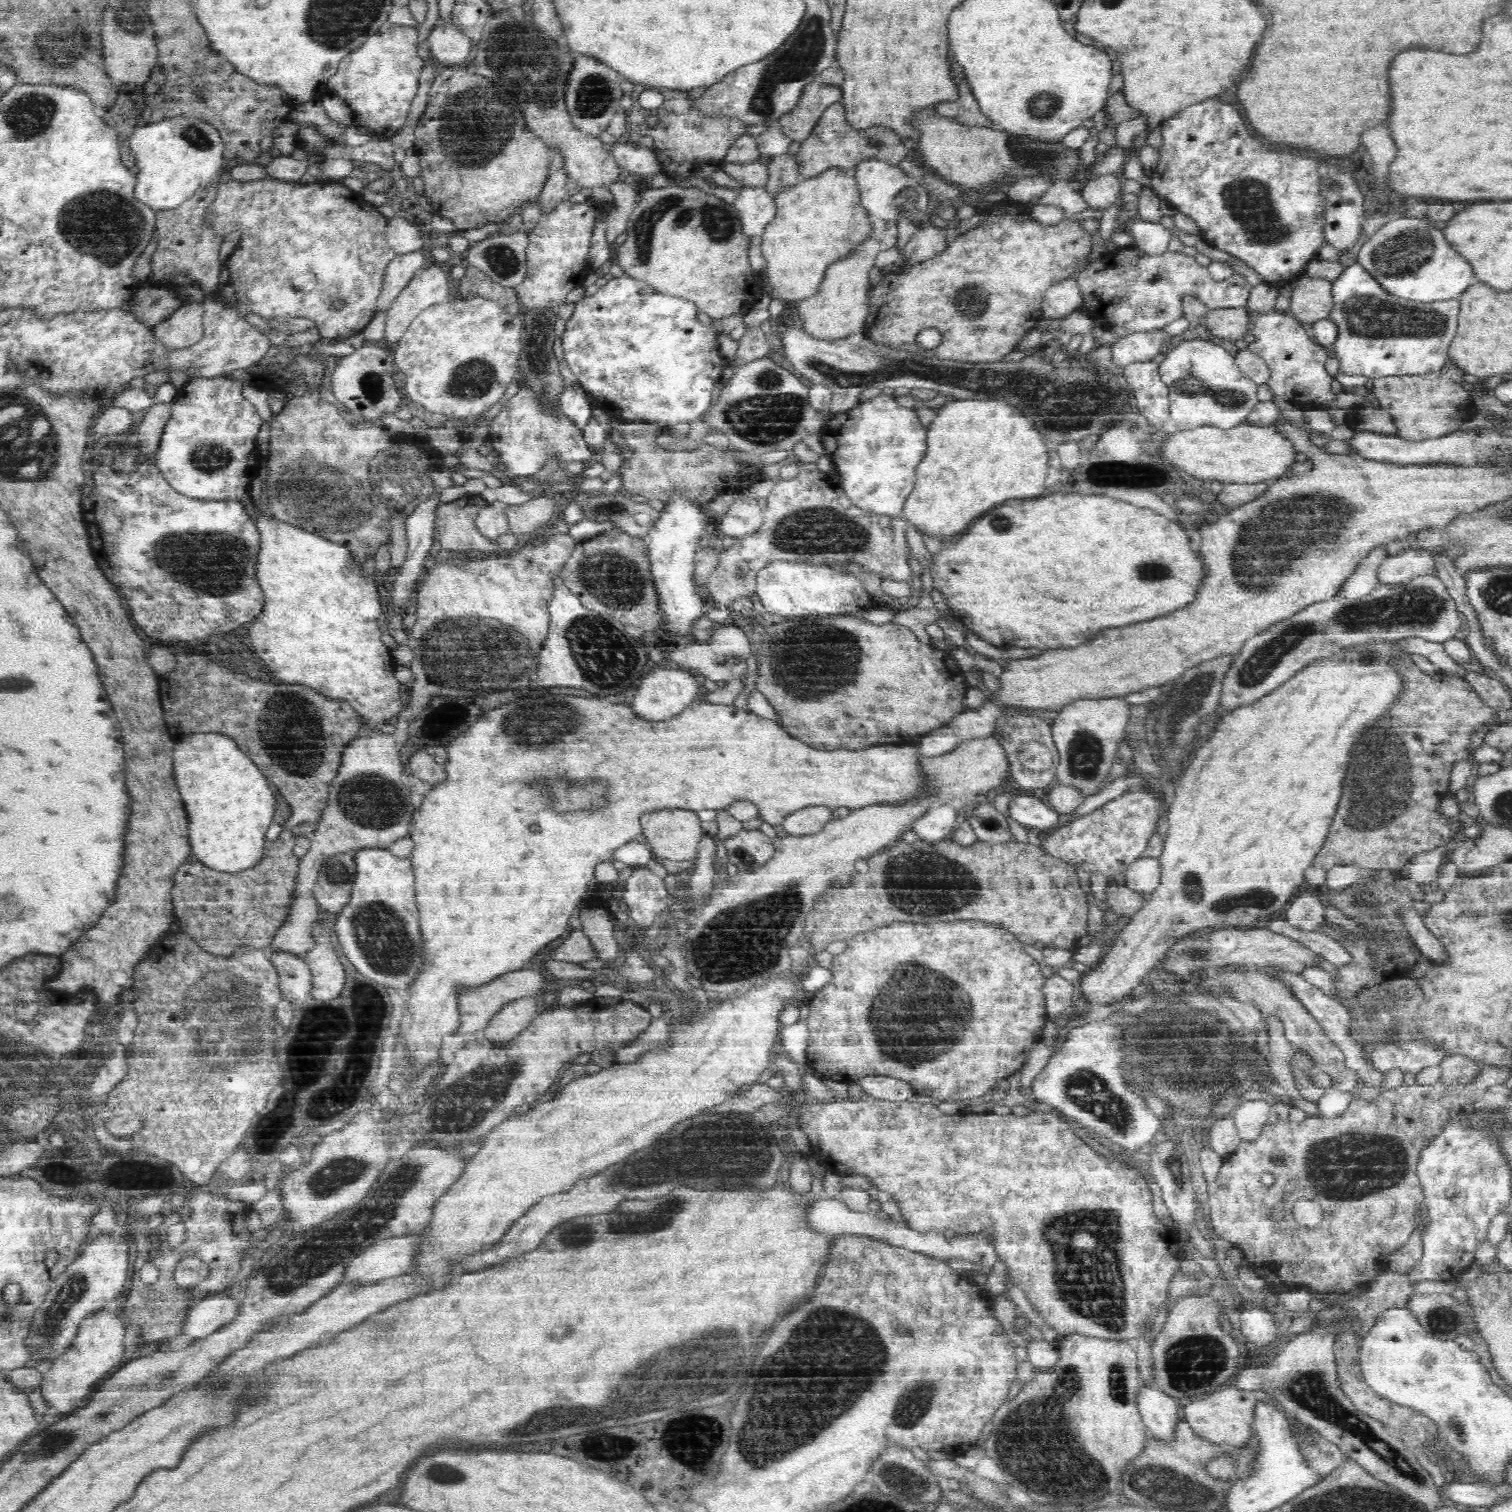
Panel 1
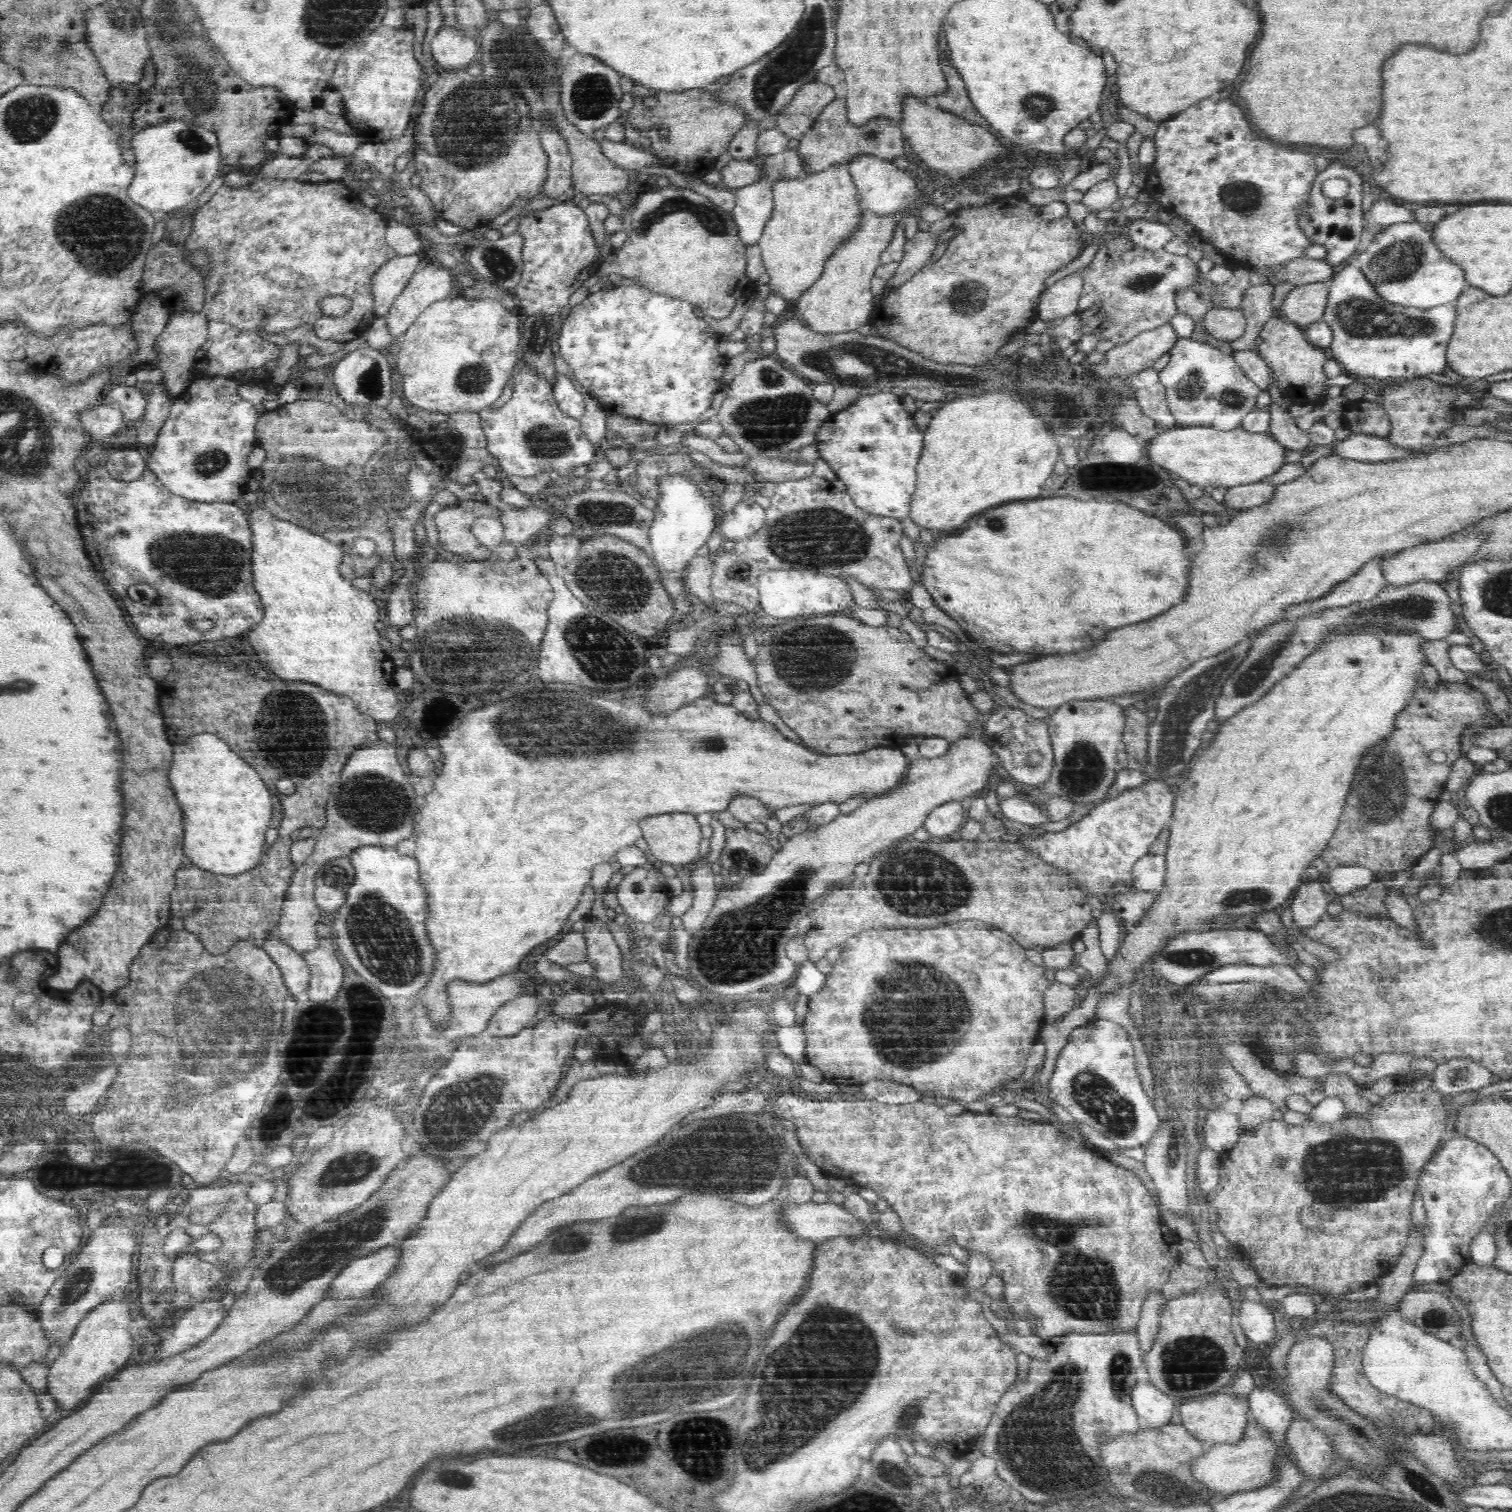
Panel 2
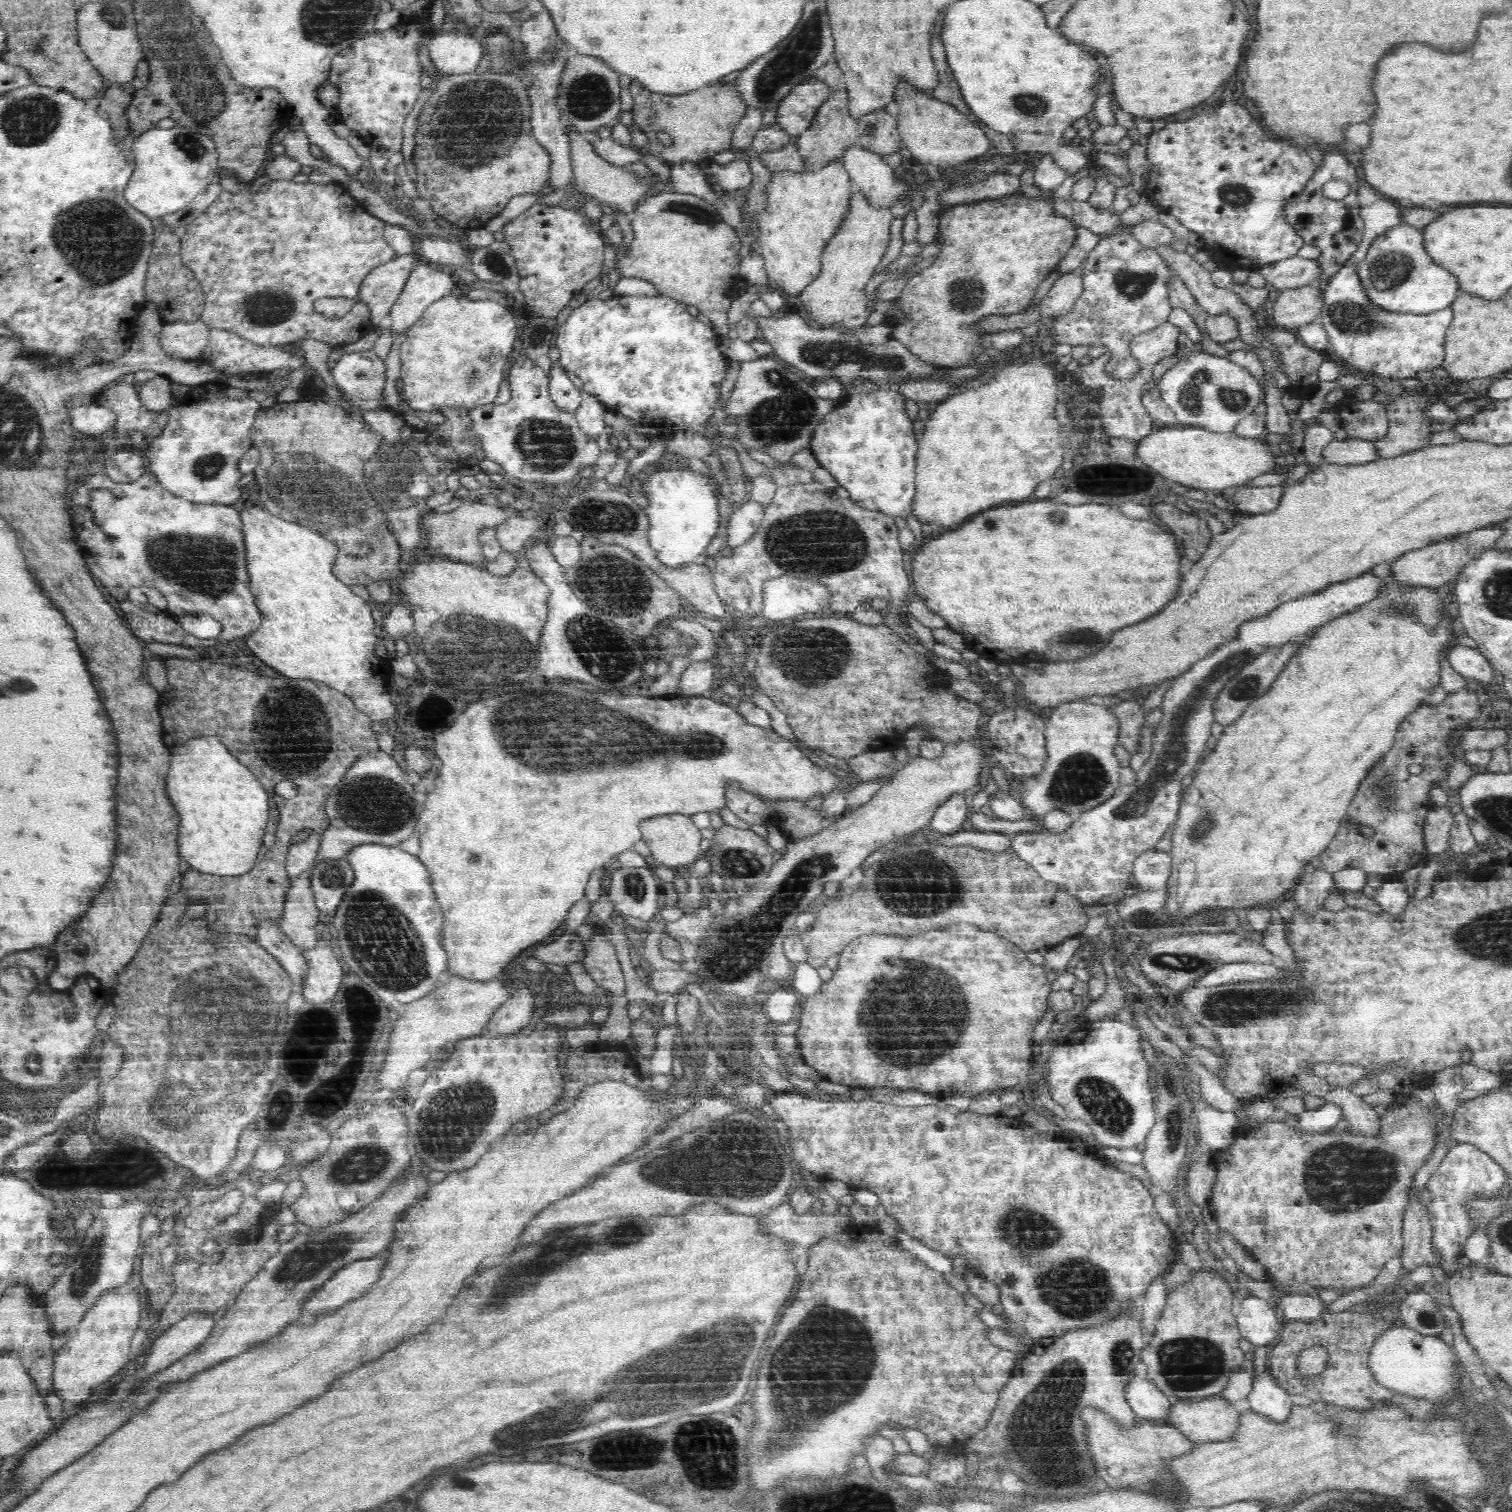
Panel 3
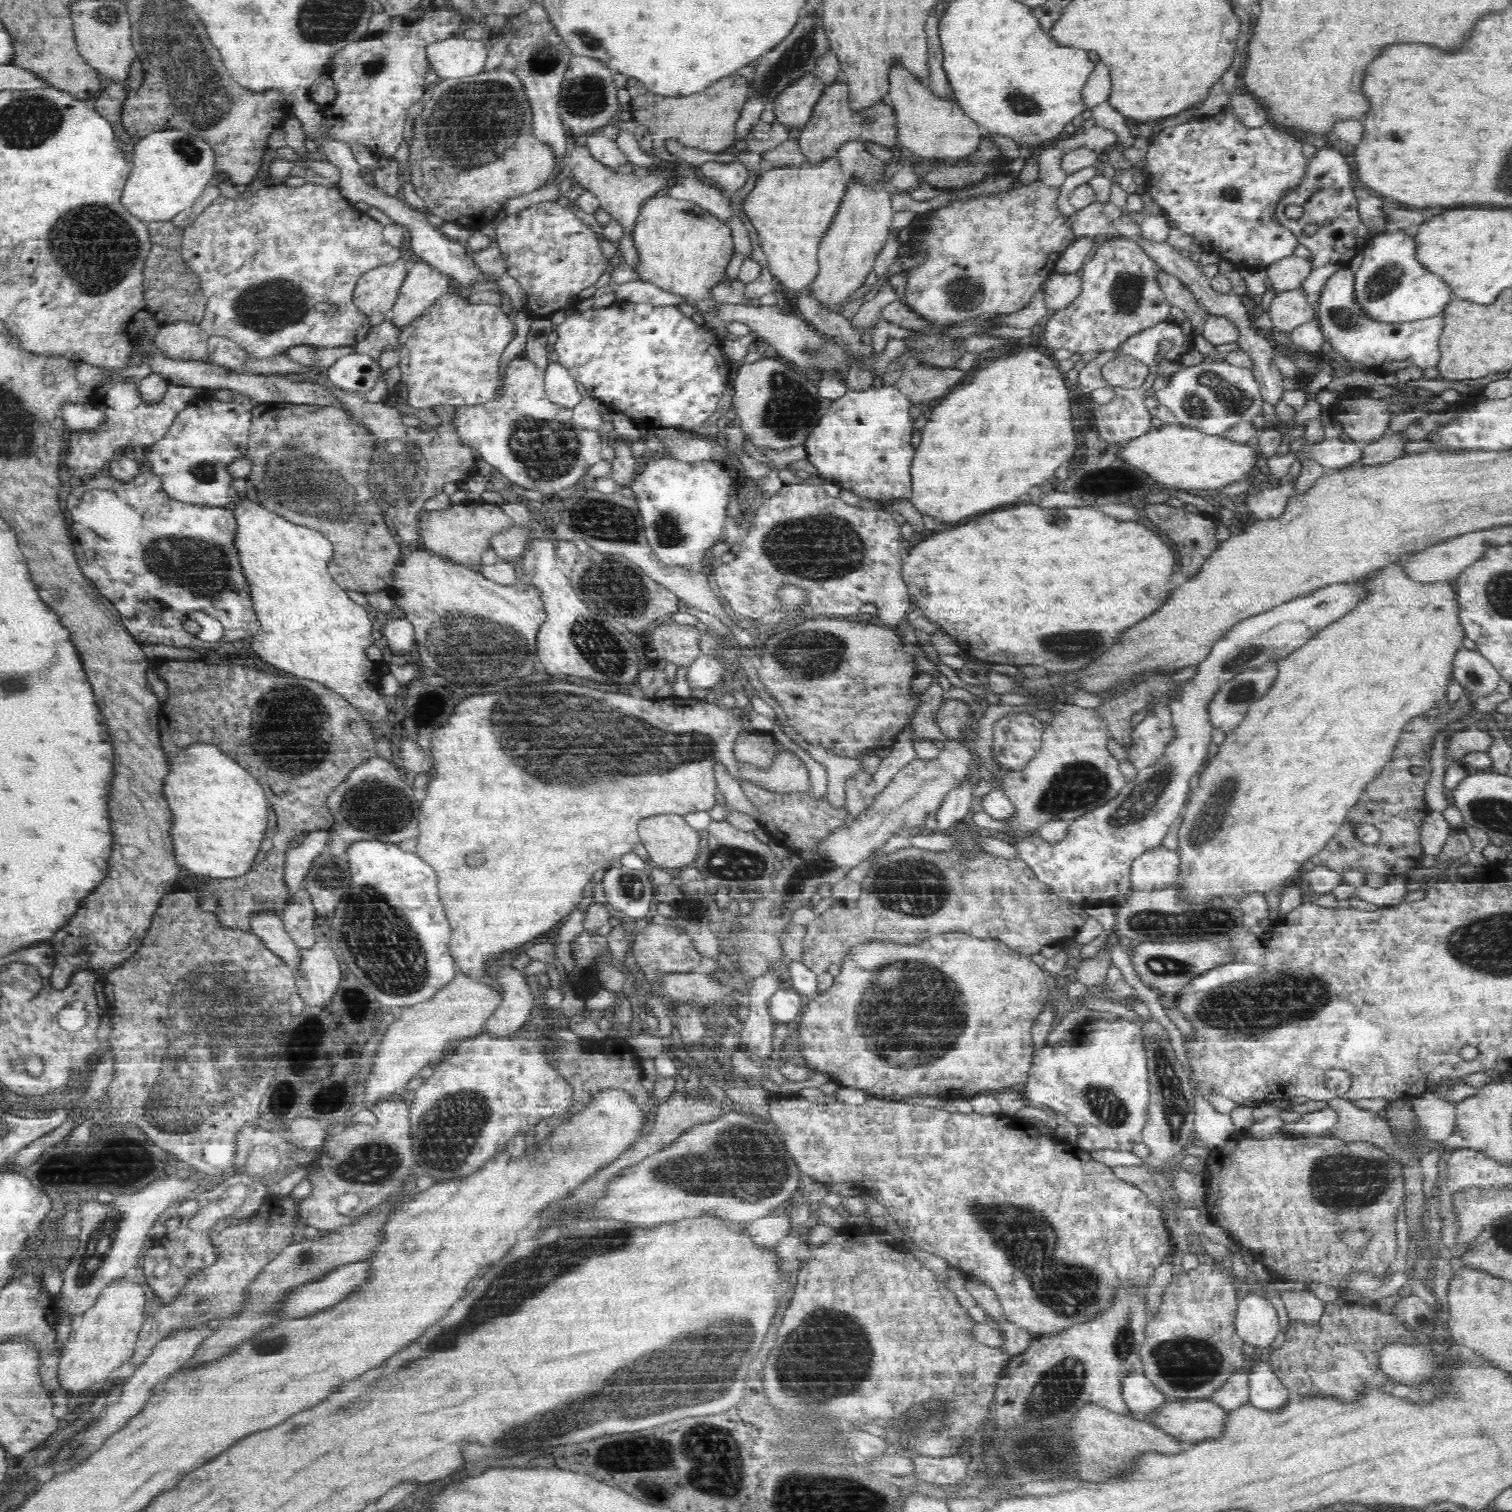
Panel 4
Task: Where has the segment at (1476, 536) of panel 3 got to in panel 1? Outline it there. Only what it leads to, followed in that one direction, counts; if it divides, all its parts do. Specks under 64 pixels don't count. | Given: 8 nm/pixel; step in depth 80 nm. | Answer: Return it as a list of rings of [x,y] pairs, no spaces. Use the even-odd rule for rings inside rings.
[[[1408,548],[1396,555],[1390,555],[1376,570],[1378,583],[1402,584],[1418,574],[1433,574],[1434,558],[1424,550]]]

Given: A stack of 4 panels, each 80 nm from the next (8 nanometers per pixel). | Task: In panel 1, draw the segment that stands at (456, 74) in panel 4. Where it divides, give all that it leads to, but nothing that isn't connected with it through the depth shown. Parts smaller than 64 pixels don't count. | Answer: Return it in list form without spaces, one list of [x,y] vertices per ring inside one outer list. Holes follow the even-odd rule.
[[[439,20],[427,38],[431,56],[447,66],[465,62],[471,51],[470,38],[462,33],[456,21]]]

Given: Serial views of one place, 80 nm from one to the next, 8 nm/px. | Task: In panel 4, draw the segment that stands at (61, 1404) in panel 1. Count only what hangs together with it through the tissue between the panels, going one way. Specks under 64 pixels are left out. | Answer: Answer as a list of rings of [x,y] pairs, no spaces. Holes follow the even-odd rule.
[[[127,1279],[108,1286],[92,1308],[83,1312],[58,1357],[56,1376],[68,1398],[76,1398],[88,1388],[108,1384],[112,1372],[130,1360],[139,1330],[146,1319],[144,1302],[146,1299],[142,1288]]]

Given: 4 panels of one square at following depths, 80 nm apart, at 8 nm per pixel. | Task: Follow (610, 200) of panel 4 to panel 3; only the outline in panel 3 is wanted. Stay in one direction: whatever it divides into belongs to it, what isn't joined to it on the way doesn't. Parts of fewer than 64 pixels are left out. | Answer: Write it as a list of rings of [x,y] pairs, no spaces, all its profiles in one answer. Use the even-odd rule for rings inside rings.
[[[565,121],[563,126],[571,150],[576,189],[591,200],[599,200],[608,210],[617,208],[631,216],[635,206],[652,187],[641,176],[630,172],[627,168],[604,160],[595,149],[595,145],[591,143],[590,137],[580,133],[576,127]]]

